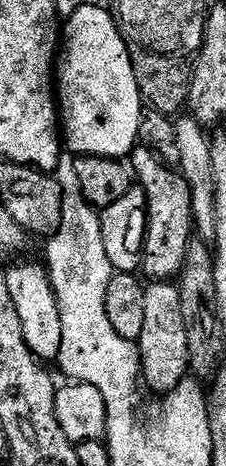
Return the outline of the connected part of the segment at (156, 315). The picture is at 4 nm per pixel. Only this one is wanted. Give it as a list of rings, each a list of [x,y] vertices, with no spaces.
[[[171,280],[152,281],[145,288],[146,304],[144,305],[142,335],[139,339],[140,348],[140,372],[145,386],[148,385],[156,392],[156,395],[169,393],[178,383],[189,376],[189,348],[187,347],[186,322],[182,317],[181,300],[179,299],[178,284]]]

